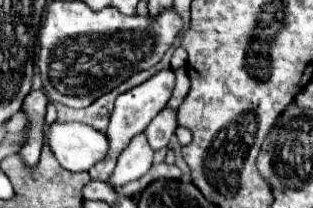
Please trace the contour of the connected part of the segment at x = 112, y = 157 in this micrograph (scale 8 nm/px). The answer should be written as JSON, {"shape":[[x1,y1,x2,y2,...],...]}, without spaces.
{"shape":[[164,69,154,75,154,77,148,79,146,83,142,83,116,97,110,122,105,132,108,141,110,141,110,155,108,155,102,163,96,163,96,165,88,171,94,181,108,181,108,179,112,177,112,171,114,171,114,165,116,165,116,157,127,147,130,139,132,139,136,133,144,131,152,119,166,106,171,98,174,86,175,75,172,73,172,69]]}

